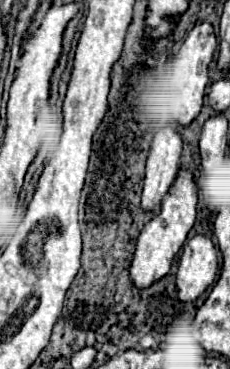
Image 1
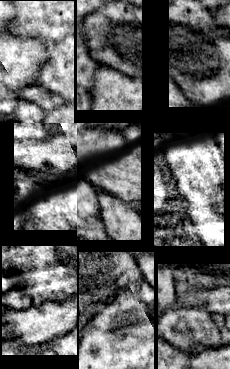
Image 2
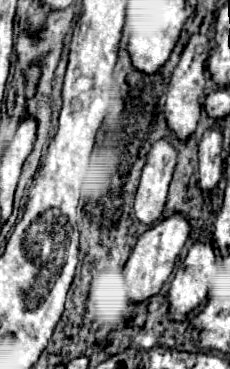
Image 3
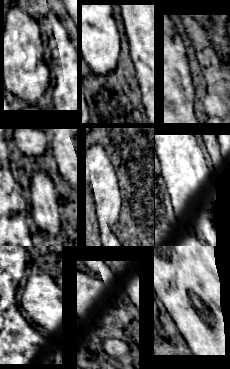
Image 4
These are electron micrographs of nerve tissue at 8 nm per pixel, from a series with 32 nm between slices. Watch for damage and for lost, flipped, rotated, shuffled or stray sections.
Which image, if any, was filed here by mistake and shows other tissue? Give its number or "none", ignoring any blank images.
2

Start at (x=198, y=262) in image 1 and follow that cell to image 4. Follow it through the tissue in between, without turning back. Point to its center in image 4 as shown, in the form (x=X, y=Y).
(x=51, y=309)

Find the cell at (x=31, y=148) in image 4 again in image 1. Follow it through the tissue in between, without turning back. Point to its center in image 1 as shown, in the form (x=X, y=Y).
(x=220, y=96)

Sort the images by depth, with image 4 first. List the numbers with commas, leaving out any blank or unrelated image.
4, 3, 1

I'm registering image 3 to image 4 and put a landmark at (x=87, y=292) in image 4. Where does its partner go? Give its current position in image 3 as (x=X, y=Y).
(x=161, y=244)

